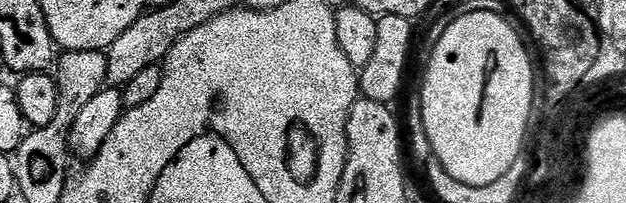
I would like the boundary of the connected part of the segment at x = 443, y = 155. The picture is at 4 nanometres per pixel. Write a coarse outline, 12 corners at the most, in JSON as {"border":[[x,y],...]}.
{"border":[[500,16],[440,36],[420,120],[466,186],[518,158],[538,93]]}

